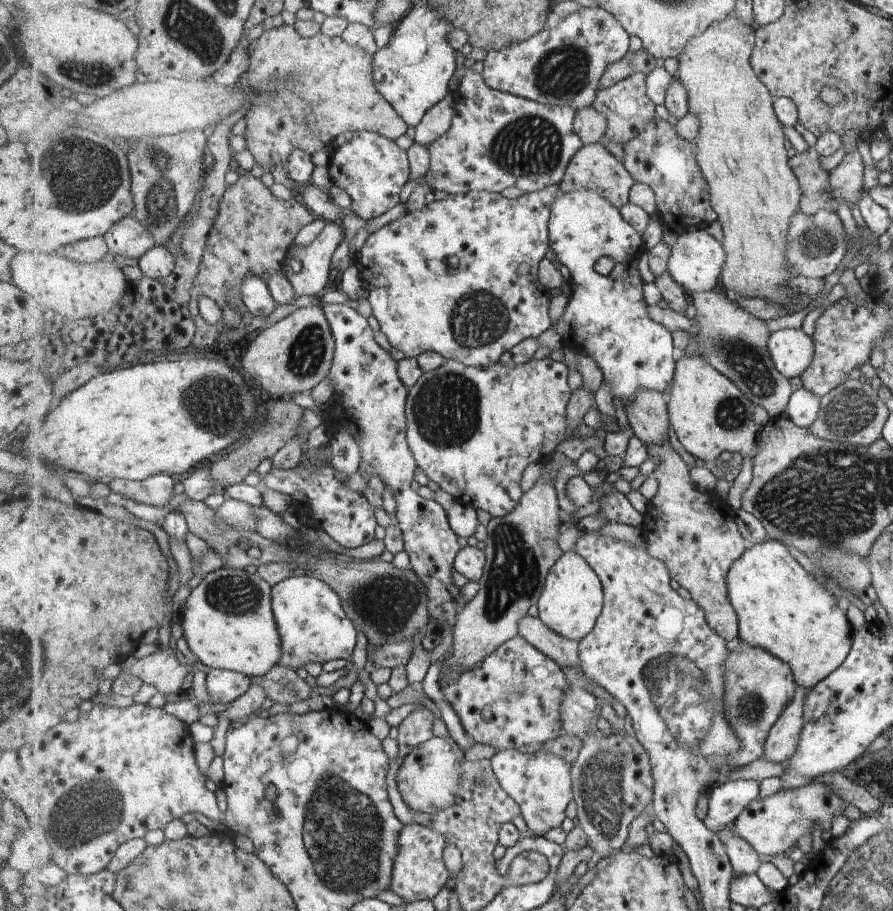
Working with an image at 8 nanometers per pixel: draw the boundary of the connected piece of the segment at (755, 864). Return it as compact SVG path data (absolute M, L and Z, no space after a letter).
M734 824L728 825L718 834L723 845L726 846L734 871L739 875L757 873L762 866L761 858L751 844L735 833Z

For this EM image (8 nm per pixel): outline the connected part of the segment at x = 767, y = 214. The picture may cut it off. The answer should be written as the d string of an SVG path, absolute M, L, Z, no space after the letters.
M734 12L722 22L715 22L706 32L699 34L690 41L686 52L678 58L679 68L676 72L677 78L687 88L689 98L689 109L701 122L700 136L697 142L696 152L697 161L704 173L706 182L710 185L712 192L712 208L718 213L718 222L722 225L724 231L723 247L726 249L727 259L722 271L722 285L726 290L738 292L743 297L757 297L757 299L766 299L773 303L781 305L791 296L801 296L798 291L795 293L789 288L789 280L797 276L794 269L789 266L789 257L786 256L787 244L789 243L790 228L795 215L800 214L800 205L803 197L800 181L790 166L790 159L787 156L787 146L785 146L786 134L782 123L778 120L778 114L774 110L775 98L771 95L769 88L759 79L757 73L751 65L752 53L756 47L756 28L753 28L752 22L745 22L735 16Z

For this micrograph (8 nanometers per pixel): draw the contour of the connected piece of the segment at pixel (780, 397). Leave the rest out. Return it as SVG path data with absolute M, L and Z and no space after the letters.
M721 290L700 291L689 295L700 327L699 334L690 334L698 343L696 353L712 362L713 367L727 376L756 405L763 407L771 418L785 415L791 396L791 382L775 367L768 350L769 330L762 319L745 312Z

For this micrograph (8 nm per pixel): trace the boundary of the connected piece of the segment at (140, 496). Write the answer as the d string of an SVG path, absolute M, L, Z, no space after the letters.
M159 474L145 481L115 479L109 486L113 493L118 493L131 501L166 508L167 501L174 496L173 488L176 483L177 480L173 476Z

